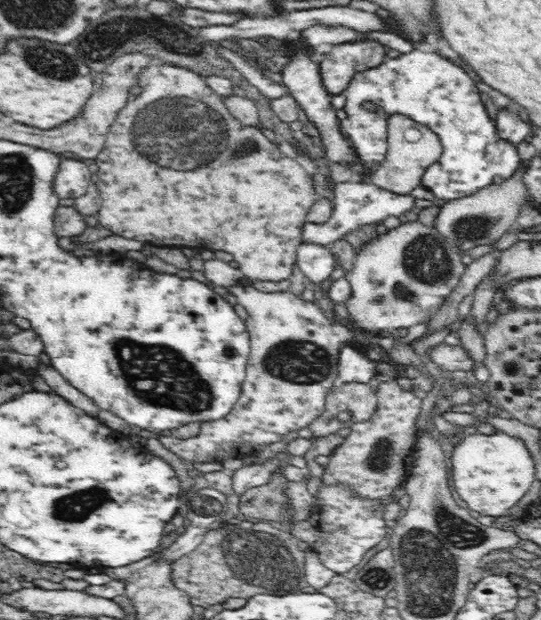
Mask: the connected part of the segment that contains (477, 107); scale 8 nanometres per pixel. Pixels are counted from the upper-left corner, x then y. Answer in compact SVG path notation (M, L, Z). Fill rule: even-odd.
M413 50L399 58L386 56L379 66L352 76L342 93L347 117L339 122L339 127L343 137L352 143L364 166L363 171L369 173L376 171L383 162L381 142L385 142L389 116L404 114L430 128L439 137L443 154L437 163L425 170L420 186L433 193L441 203L455 200L490 186L495 176L508 180L522 168L516 146L497 136L495 121L489 117L479 90L463 68L439 54ZM363 102L373 102L375 110L365 109Z

